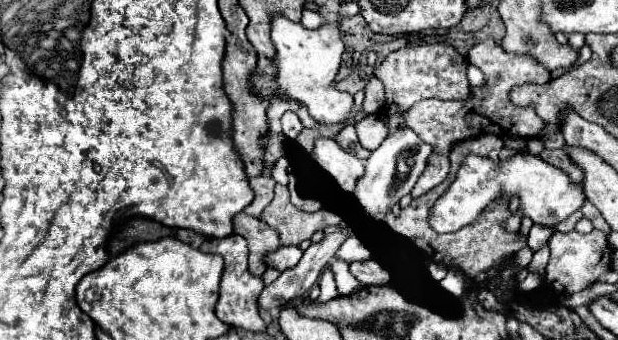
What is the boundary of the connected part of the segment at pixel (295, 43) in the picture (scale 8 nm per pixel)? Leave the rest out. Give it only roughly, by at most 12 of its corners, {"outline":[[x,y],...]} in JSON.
{"outline":[[274,16],[278,78],[252,90],[306,104],[316,124],[344,124],[352,94],[332,86],[344,42],[334,24],[306,30]]}

